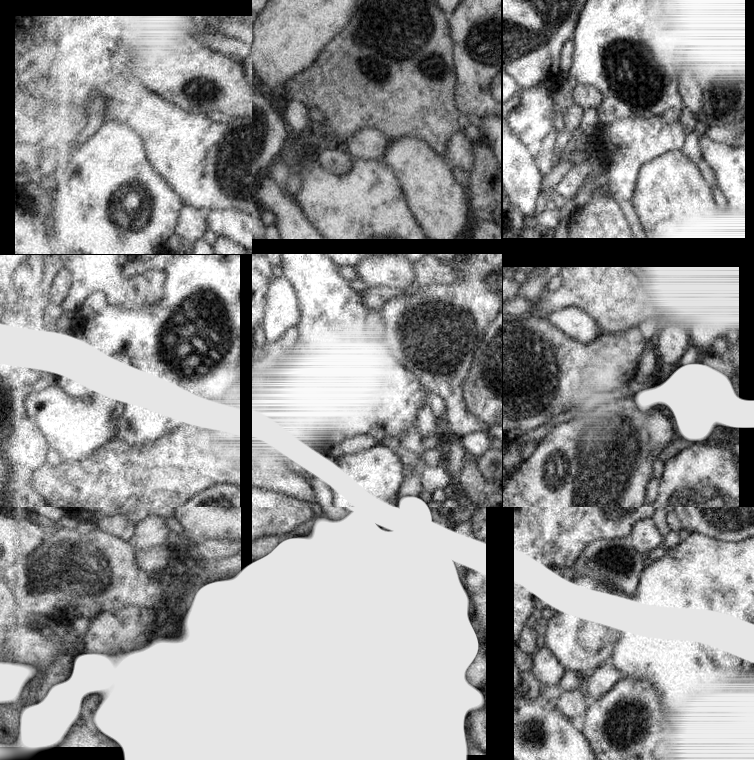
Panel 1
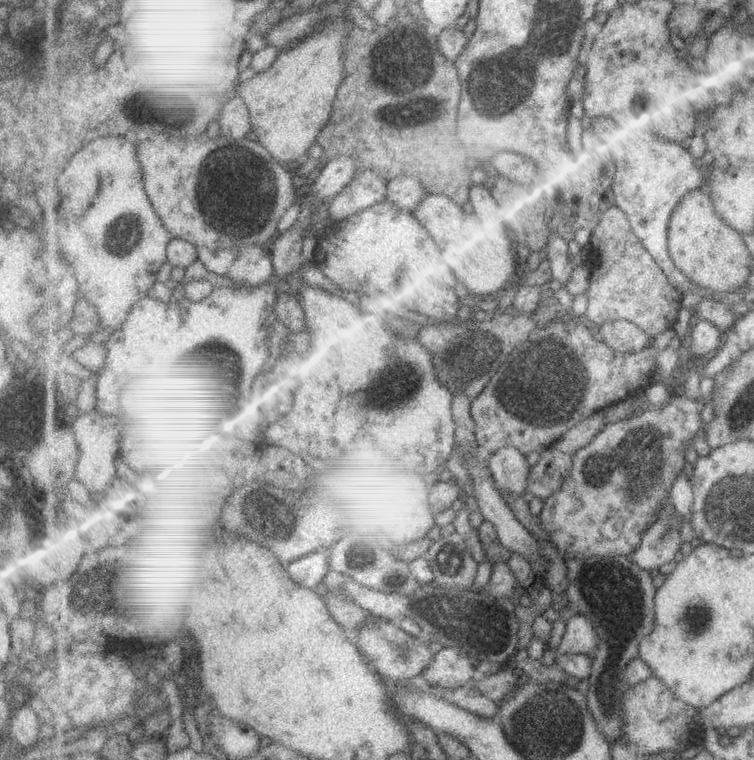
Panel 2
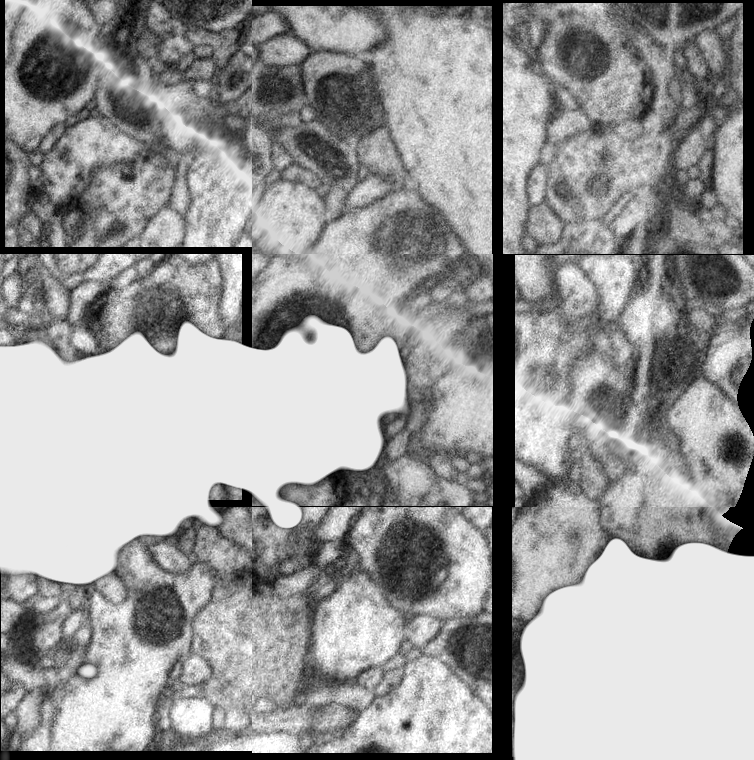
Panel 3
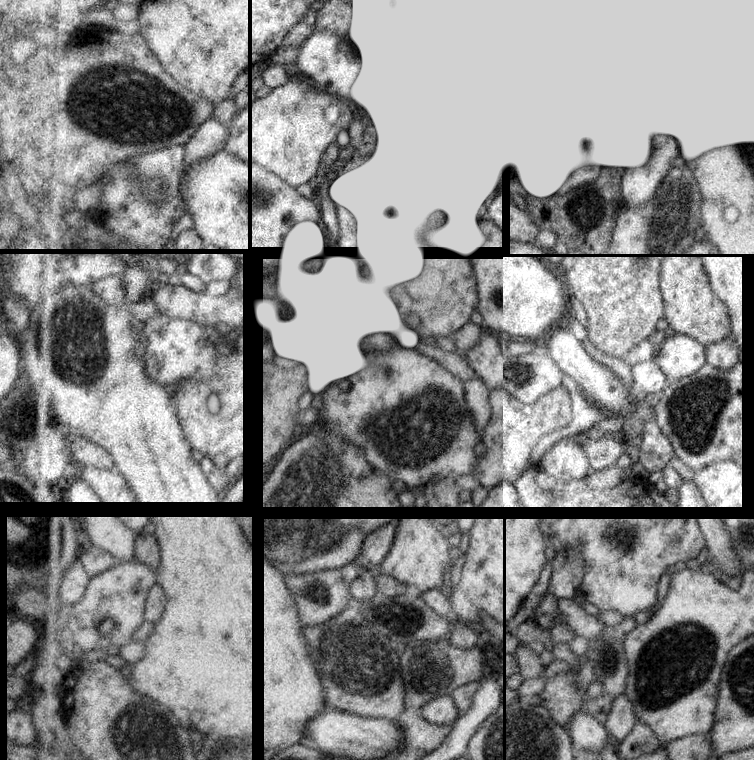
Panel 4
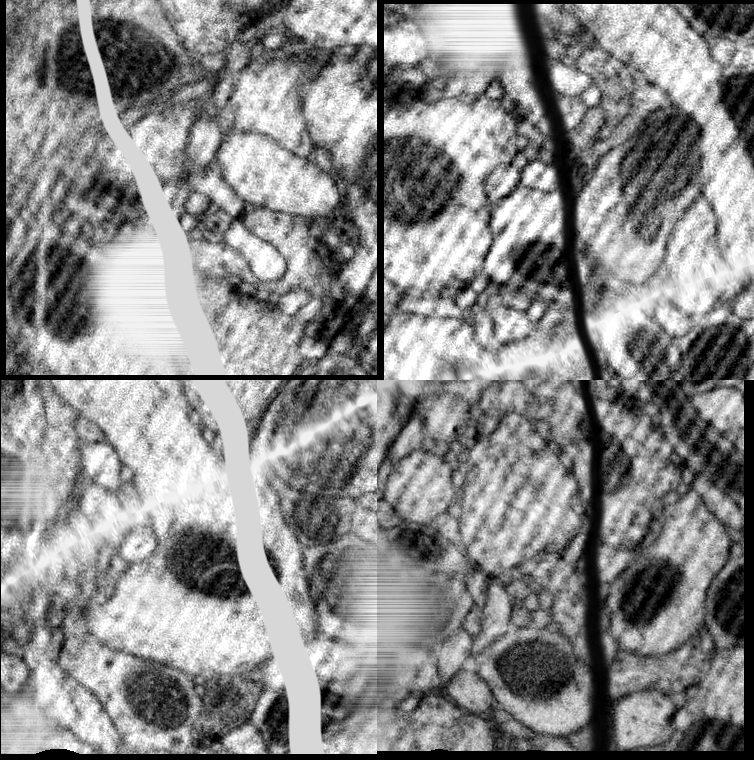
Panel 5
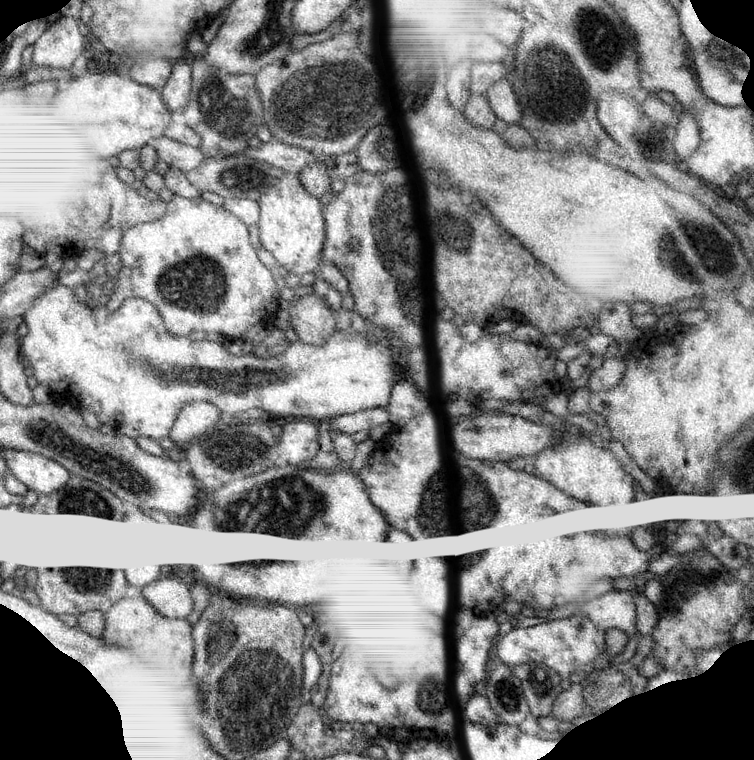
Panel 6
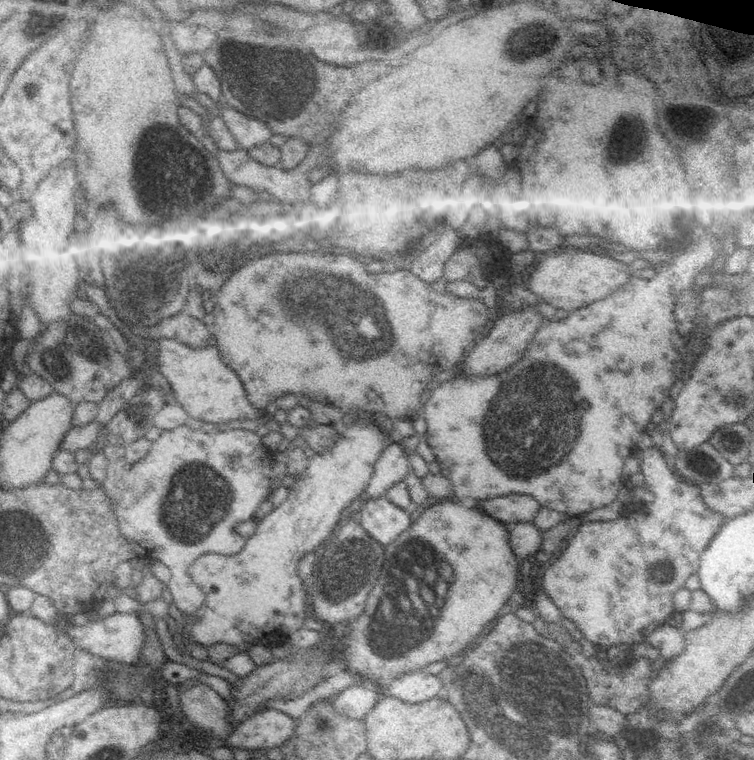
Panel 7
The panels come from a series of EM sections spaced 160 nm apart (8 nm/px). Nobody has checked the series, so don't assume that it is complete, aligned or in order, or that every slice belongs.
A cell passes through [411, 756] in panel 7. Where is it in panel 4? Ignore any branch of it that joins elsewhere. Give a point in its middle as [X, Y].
[692, 308]

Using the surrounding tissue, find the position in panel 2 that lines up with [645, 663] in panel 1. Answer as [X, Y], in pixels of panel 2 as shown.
[668, 653]

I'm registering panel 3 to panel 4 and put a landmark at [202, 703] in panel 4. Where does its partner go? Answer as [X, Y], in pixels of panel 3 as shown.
[510, 72]

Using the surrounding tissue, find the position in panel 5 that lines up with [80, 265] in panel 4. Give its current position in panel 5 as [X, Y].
[76, 227]

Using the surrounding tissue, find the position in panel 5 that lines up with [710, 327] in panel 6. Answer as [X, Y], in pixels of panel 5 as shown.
[66, 194]

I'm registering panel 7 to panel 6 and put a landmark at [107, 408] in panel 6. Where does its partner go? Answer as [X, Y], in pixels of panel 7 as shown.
[251, 641]

